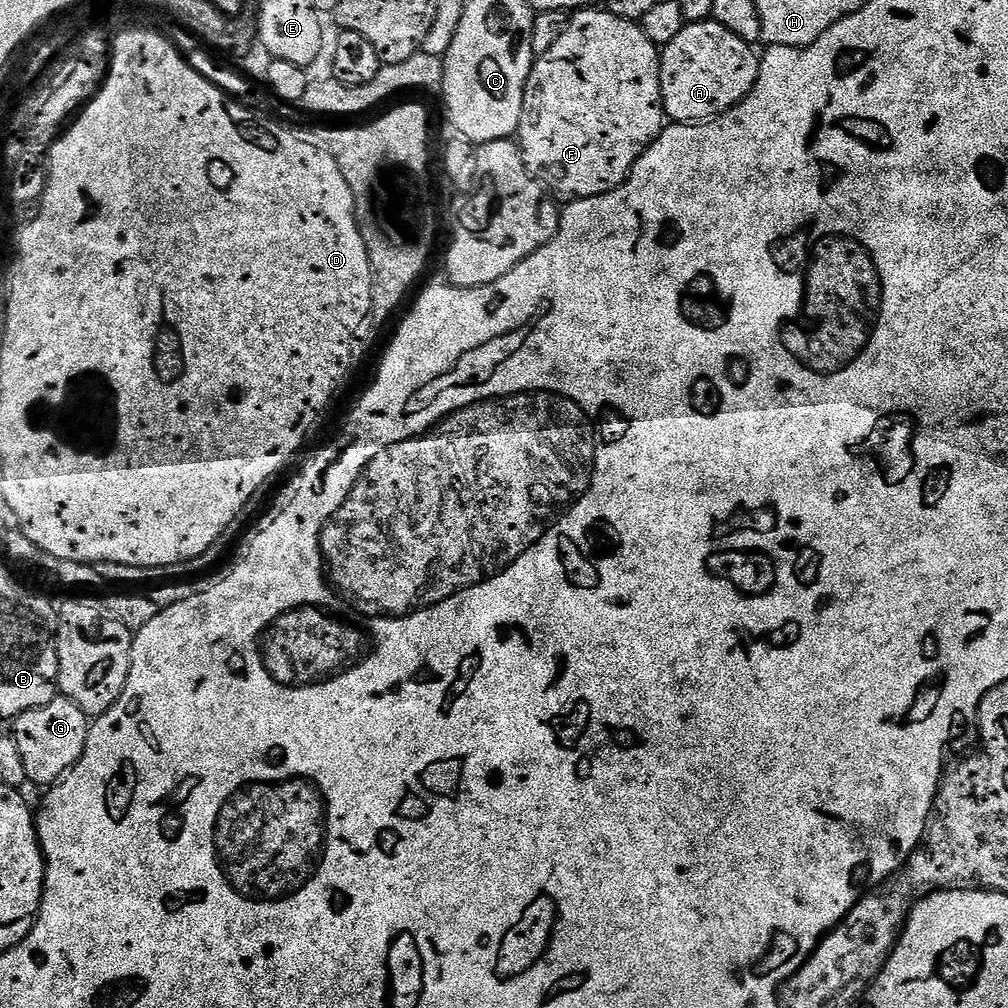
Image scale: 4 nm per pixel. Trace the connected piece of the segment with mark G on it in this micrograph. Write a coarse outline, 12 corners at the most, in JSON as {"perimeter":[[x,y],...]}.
{"perimeter":[[60,694],[11,721],[28,784],[63,781],[90,717]]}

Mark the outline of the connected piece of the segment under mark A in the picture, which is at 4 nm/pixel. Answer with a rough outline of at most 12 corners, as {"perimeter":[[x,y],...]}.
{"perimeter":[[711,18],[660,52],[665,117],[714,120],[760,76],[753,45]]}

